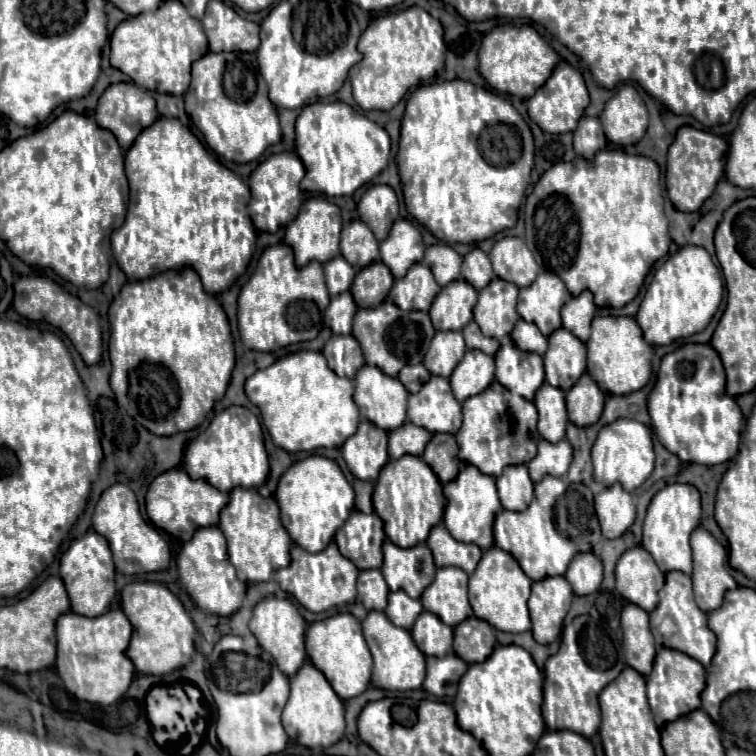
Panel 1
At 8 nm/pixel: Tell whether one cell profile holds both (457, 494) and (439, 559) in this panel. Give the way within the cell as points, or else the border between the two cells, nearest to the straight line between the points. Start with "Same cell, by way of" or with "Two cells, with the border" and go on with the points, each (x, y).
Two cells, with the border (443, 522), (450, 535), (456, 541), (473, 543), (480, 547), (483, 552)

